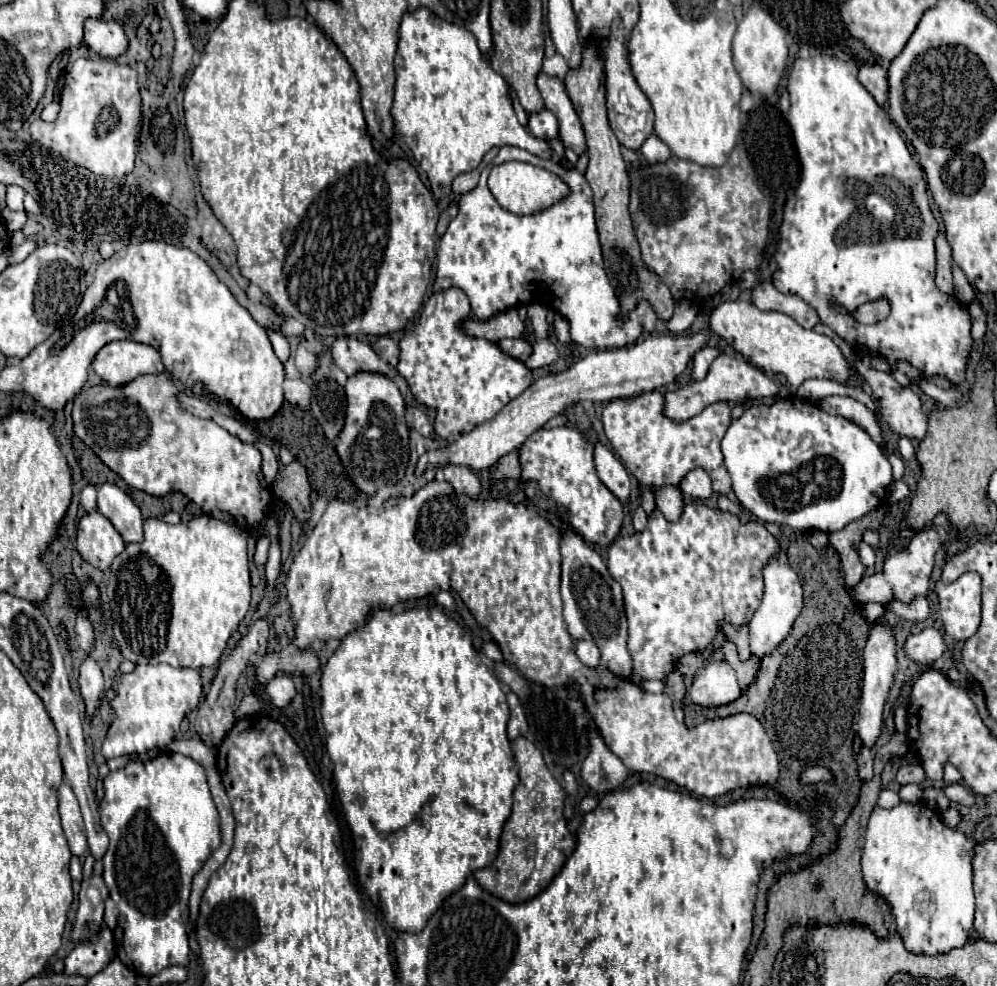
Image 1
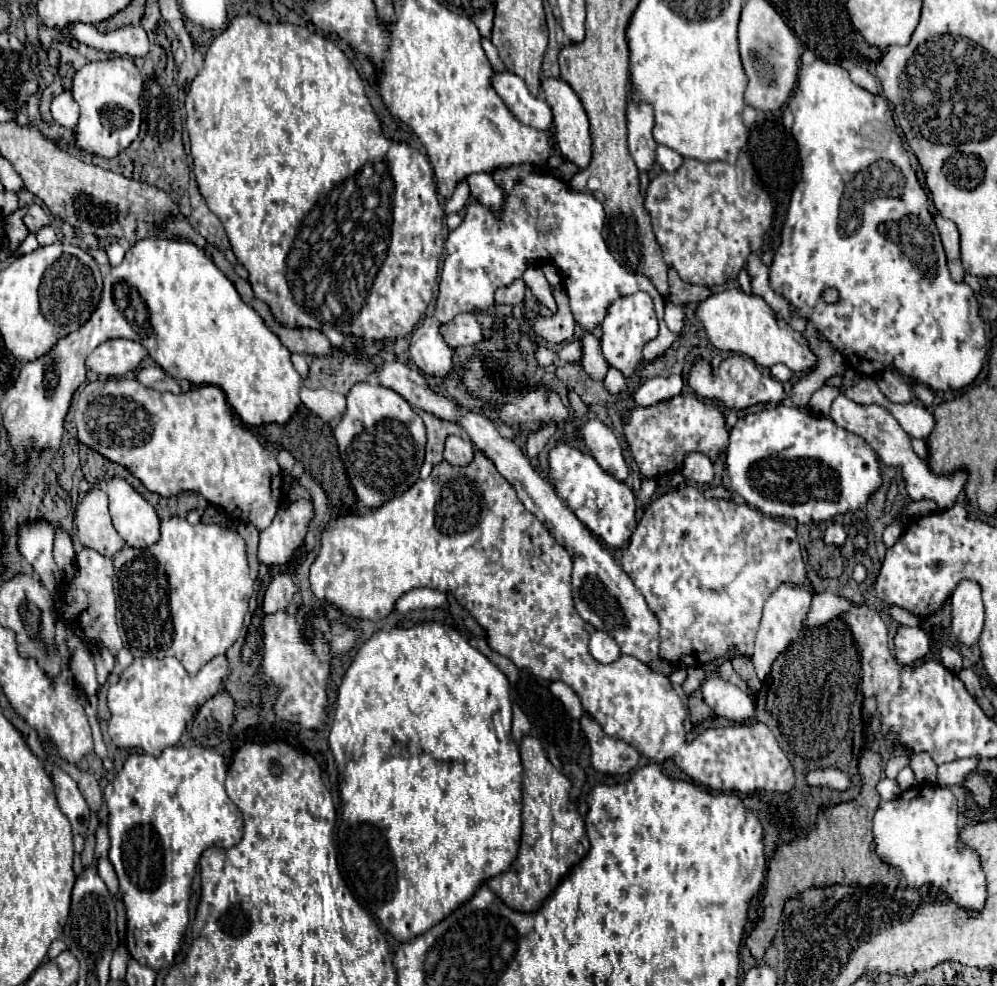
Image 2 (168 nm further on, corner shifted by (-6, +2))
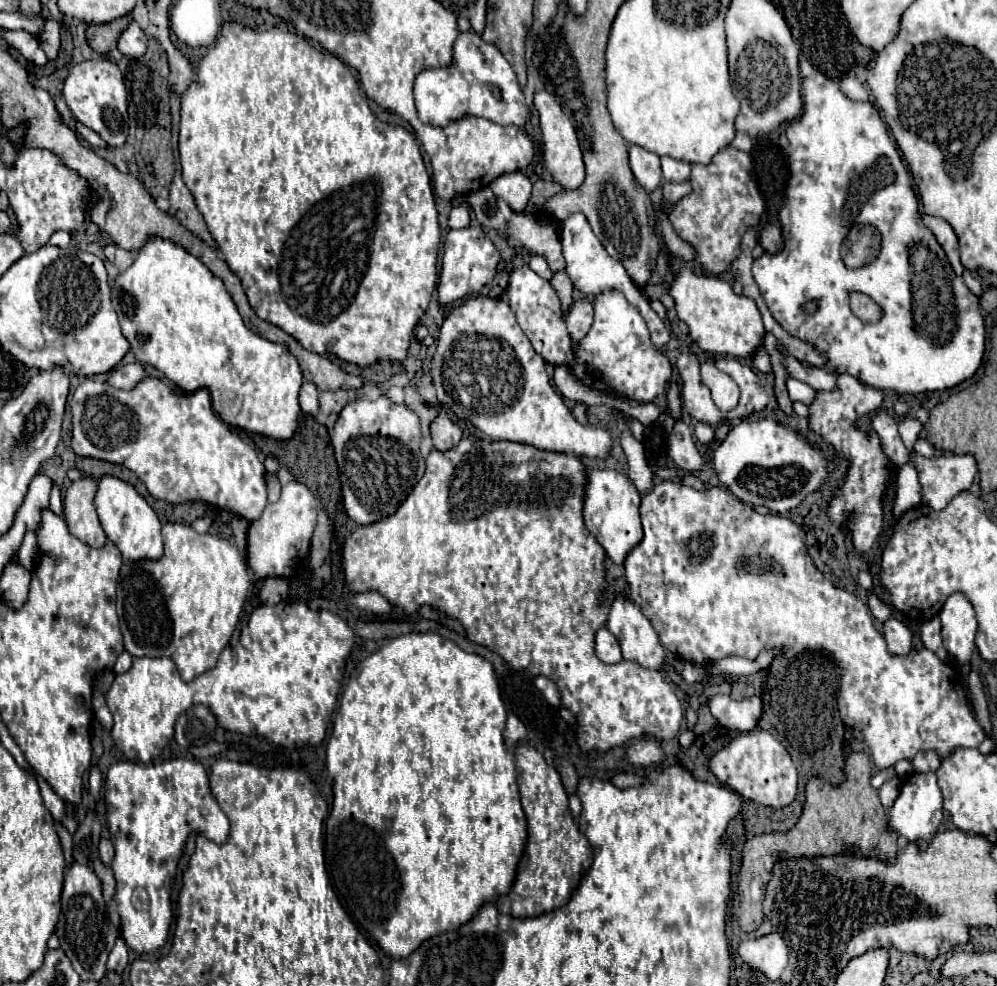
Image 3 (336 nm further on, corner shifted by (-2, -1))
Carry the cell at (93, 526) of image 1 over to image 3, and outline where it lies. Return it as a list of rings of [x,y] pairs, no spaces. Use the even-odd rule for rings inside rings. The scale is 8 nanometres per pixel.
[[[82,478],[72,482],[64,496],[64,518],[70,534],[92,548],[104,548],[108,538],[100,528],[100,518],[94,506],[96,482],[92,478]]]

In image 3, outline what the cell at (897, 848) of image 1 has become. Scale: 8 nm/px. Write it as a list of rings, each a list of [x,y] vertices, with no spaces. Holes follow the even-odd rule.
[[[910,774],[902,780],[900,796],[888,808],[888,830],[896,832],[908,844],[916,844],[920,850],[928,848],[932,836],[936,836],[942,824],[942,792],[936,784],[936,774]]]

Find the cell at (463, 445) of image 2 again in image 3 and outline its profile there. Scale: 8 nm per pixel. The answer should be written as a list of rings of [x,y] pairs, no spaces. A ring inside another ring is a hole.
[[[446,412],[438,414],[438,418],[430,426],[430,432],[432,432],[434,448],[440,452],[456,448],[456,444],[462,440],[462,434],[464,434],[462,428],[454,420],[450,420]]]

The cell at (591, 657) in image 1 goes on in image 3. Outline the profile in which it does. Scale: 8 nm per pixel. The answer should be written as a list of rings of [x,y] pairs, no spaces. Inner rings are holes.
[[[600,628],[600,630],[596,632],[594,652],[596,652],[596,656],[598,656],[604,664],[616,664],[616,662],[622,660],[620,644],[618,644],[618,640],[616,640],[606,628]]]

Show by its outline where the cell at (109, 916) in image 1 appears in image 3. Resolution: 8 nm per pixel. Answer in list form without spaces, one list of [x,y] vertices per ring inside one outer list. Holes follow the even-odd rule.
[[[102,838],[100,840],[98,854],[100,854],[100,860],[102,860],[104,866],[110,866],[112,864],[112,860],[114,860],[114,848],[112,848],[112,842],[108,838]]]

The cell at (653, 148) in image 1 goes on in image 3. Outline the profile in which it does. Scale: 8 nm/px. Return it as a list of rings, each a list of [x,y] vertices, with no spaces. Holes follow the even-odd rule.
[[[662,156],[662,172],[664,172],[664,180],[672,180],[672,182],[680,182],[680,180],[688,180],[690,178],[690,170],[692,166],[688,162],[680,162],[674,160],[670,156]]]

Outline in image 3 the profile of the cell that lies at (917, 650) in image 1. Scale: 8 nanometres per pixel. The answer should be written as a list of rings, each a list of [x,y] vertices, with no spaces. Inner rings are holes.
[[[890,618],[884,622],[884,638],[890,654],[906,656],[912,648],[912,632],[896,618]]]

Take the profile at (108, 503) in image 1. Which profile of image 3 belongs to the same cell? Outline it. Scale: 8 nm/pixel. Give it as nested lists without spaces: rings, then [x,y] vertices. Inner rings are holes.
[[[104,476],[98,482],[98,492],[94,498],[96,512],[100,518],[100,524],[108,536],[116,544],[116,548],[122,552],[124,560],[156,560],[162,556],[162,536],[160,536],[160,520],[156,512],[148,506],[148,502],[134,490],[134,486],[114,478]]]

